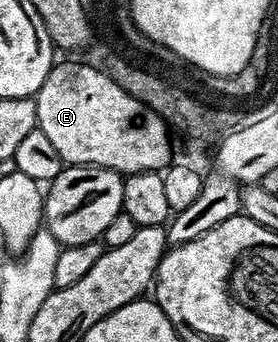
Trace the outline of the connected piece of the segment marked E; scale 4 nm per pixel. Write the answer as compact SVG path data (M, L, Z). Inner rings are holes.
M85 61L58 62L35 98L37 126L55 144L62 164L106 167L128 177L140 171L161 171L174 158L165 120L131 97L100 67Z

